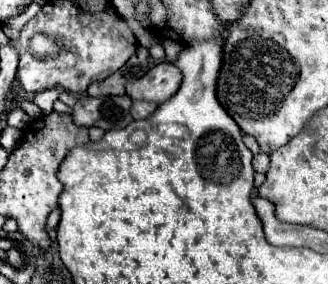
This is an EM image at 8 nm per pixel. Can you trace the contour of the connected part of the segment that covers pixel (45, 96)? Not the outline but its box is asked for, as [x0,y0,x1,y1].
[34,88,58,114]

